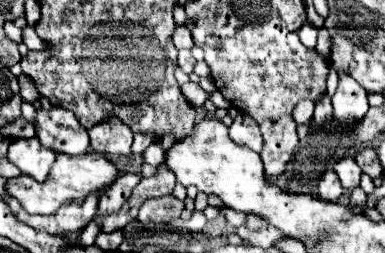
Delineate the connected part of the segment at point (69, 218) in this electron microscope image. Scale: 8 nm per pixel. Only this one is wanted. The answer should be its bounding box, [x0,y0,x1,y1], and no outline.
[20,197,98,235]

